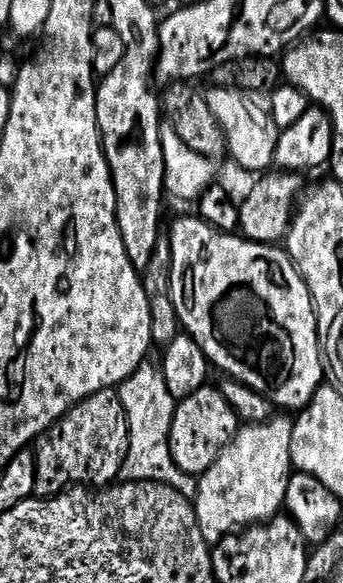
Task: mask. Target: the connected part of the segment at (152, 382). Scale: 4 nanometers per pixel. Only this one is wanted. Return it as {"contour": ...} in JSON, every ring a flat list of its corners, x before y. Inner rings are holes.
{"contour":[[146,361,116,388,118,397,123,401,125,416,129,422,129,448,121,466,120,478,126,483,162,483,187,497,190,501,197,498,198,476,183,473,171,457,171,421,177,412,178,400,171,397,167,381,163,379,160,362]]}

